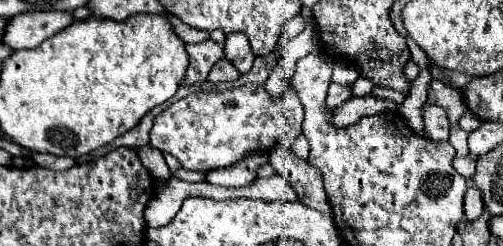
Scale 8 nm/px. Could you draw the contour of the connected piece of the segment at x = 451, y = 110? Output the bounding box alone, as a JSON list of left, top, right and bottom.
[427,79,467,125]

